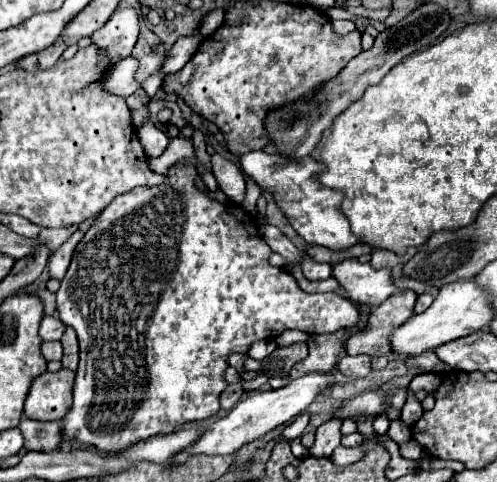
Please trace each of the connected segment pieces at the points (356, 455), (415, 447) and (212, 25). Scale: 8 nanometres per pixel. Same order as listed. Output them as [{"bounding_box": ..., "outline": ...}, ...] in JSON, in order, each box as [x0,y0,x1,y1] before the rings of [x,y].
[{"bounding_box":[332,445,364,465],"outline":[[[358,445],[358,447],[352,447],[352,449],[348,449],[348,447],[338,447],[334,453],[332,453],[332,461],[334,461],[334,465],[352,465],[352,463],[356,463],[356,461],[360,461],[364,457],[364,449],[362,449],[362,445]]]},{"bounding_box":[399,439,425,460],"outline":[[[414,439],[400,444],[399,451],[402,457],[411,460],[419,460],[425,456],[424,448]]]},{"bounding_box":[198,9,224,37],"outline":[[[214,9],[214,11],[210,11],[210,13],[200,21],[198,33],[200,33],[202,37],[208,37],[208,35],[212,35],[222,23],[224,23],[224,9]]]}]

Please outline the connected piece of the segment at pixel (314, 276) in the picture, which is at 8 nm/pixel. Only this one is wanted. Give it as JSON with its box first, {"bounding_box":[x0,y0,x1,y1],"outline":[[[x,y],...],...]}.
{"bounding_box":[302,255,332,281],"outline":[[[304,255],[304,261],[302,261],[302,271],[304,271],[304,277],[310,279],[310,281],[322,281],[322,279],[328,279],[332,275],[330,265],[312,261],[312,257],[306,257],[306,255]]]}

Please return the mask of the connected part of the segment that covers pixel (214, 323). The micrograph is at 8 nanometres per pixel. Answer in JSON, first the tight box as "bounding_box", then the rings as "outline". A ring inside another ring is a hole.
{"bounding_box":[56,161,360,453],"outline":[[[192,161],[176,163],[166,173],[168,181],[156,185],[156,187],[140,187],[132,189],[128,193],[122,193],[116,197],[94,221],[94,225],[86,231],[82,241],[76,245],[72,263],[62,279],[62,285],[56,293],[58,303],[58,317],[64,325],[70,325],[78,333],[80,341],[80,365],[76,371],[76,383],[74,383],[74,401],[70,411],[62,419],[62,441],[80,441],[84,445],[96,447],[100,451],[118,453],[120,449],[128,449],[128,445],[144,439],[154,437],[156,433],[172,433],[184,423],[190,421],[202,421],[210,419],[220,409],[220,393],[228,387],[224,381],[224,371],[228,369],[228,355],[232,353],[246,353],[252,343],[262,339],[276,339],[284,329],[298,329],[306,331],[308,335],[320,335],[320,333],[334,333],[336,329],[346,329],[358,323],[360,313],[354,303],[350,303],[346,297],[340,297],[338,293],[304,293],[296,279],[284,269],[284,267],[272,267],[268,263],[268,257],[272,255],[272,249],[268,243],[260,237],[256,219],[246,213],[240,205],[234,203],[218,203],[208,193],[200,191],[196,187],[196,167]]]}

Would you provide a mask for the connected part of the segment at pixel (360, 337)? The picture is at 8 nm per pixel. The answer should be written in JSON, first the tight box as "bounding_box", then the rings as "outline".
{"bounding_box":[346,291,418,357],"outline":[[[414,291],[394,293],[392,297],[388,297],[388,301],[374,307],[368,319],[368,327],[346,341],[346,353],[348,355],[364,353],[370,357],[380,357],[380,355],[392,357],[388,335],[414,315],[416,297],[418,295]]]}

